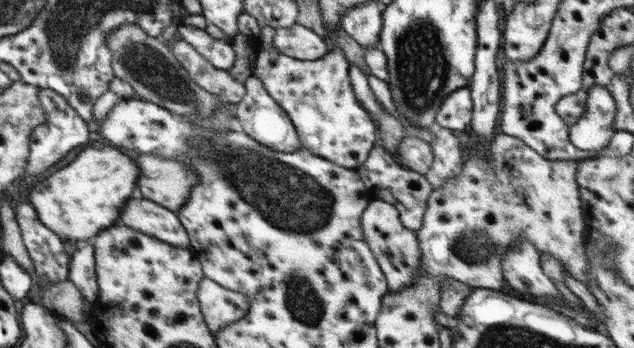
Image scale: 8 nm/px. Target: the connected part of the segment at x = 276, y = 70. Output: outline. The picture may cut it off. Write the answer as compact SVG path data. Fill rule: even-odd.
M332 43L331 53L323 59L307 61L280 52L253 49L250 66L255 76L263 81L271 96L286 109L287 115L297 129L302 147L331 159L343 167L358 168L366 161L375 143L375 123L369 113L359 105L351 91L349 63L337 43Z

